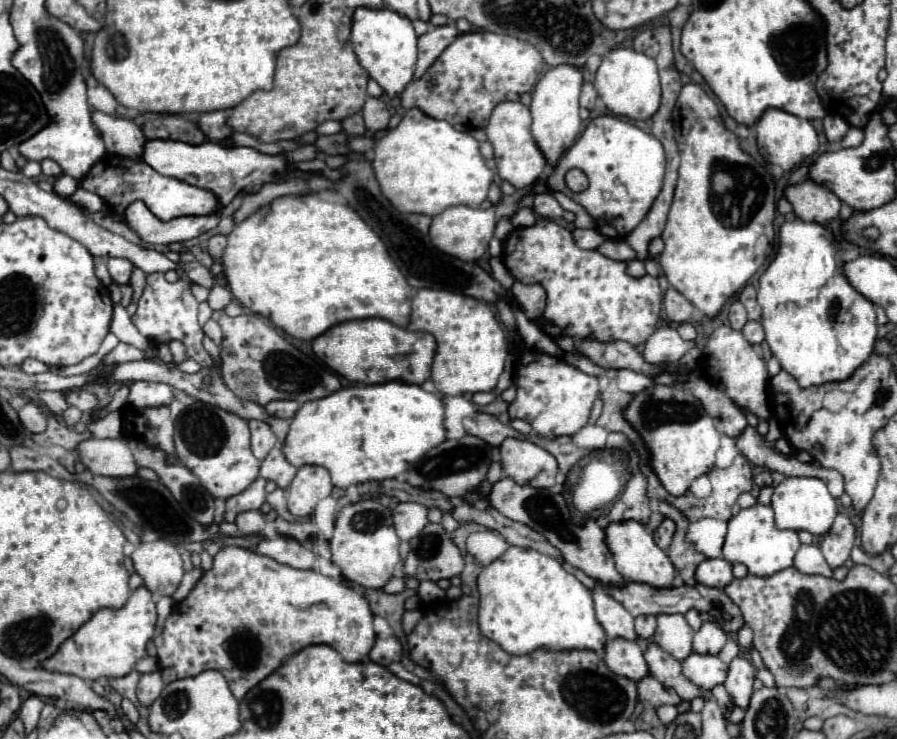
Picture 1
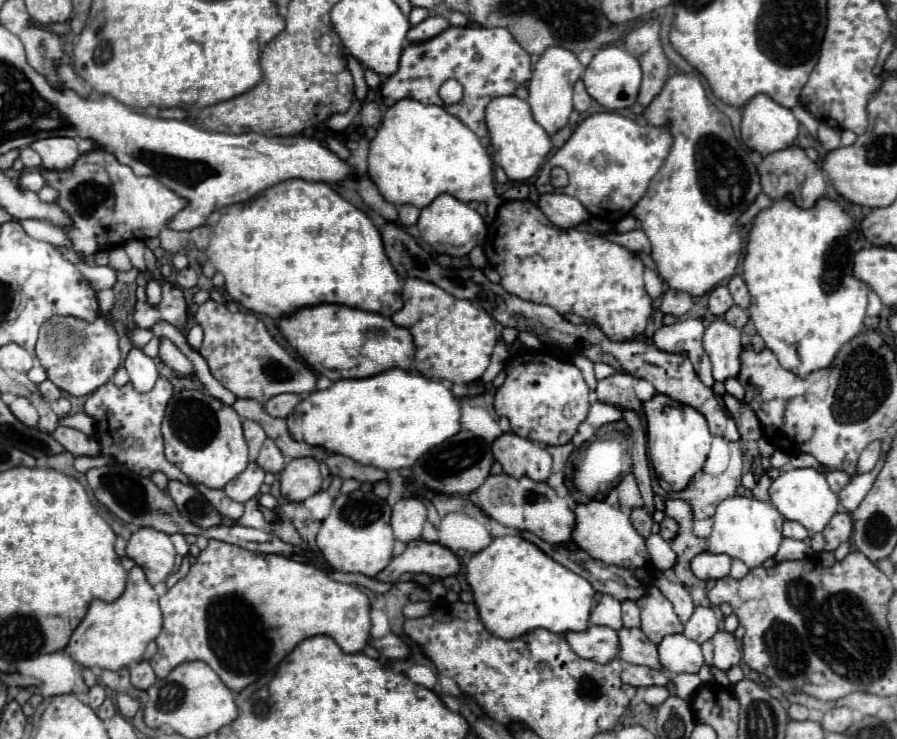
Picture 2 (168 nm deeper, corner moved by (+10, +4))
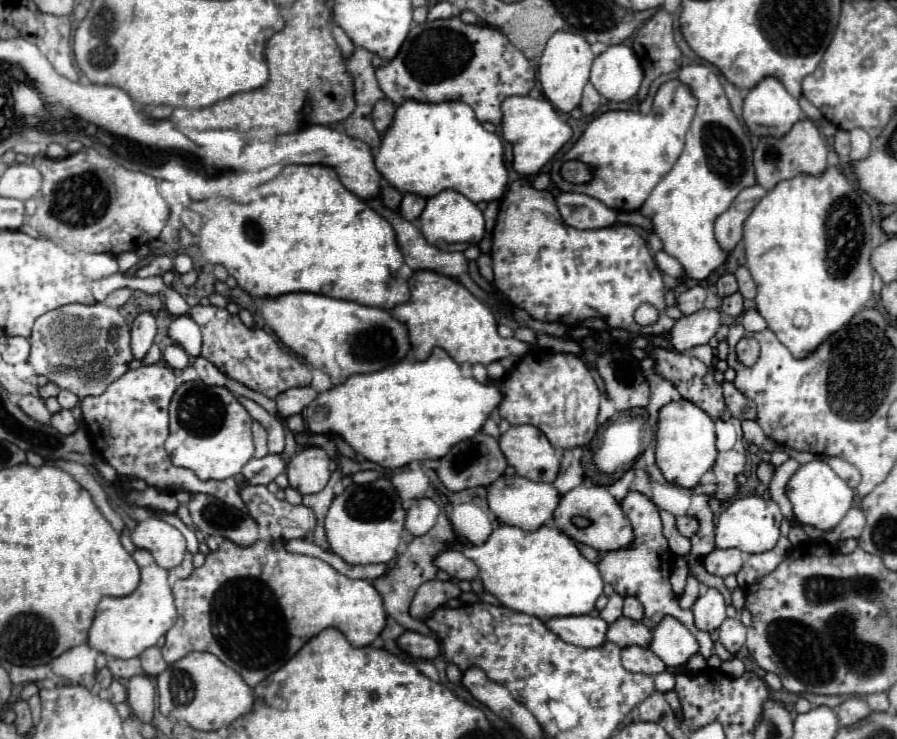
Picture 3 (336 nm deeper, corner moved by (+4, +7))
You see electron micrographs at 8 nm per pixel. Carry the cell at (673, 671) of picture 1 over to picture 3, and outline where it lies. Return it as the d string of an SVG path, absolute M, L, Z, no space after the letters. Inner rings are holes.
M620 617L616 623L610 625L606 637L608 637L608 641L616 643L620 649L630 647L630 645L648 647L650 639L652 639L652 631L642 621L632 621L628 617Z

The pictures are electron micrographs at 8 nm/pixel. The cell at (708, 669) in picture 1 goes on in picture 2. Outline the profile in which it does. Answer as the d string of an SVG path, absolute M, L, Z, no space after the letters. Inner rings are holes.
M668 634L658 644L658 658L664 670L680 672L698 672L704 664L700 644L692 642L684 634Z

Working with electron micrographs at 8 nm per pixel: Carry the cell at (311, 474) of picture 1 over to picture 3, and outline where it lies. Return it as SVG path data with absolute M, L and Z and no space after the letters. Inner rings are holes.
M308 447L298 451L286 467L290 487L300 491L302 495L322 491L330 479L328 463L330 459L320 447Z

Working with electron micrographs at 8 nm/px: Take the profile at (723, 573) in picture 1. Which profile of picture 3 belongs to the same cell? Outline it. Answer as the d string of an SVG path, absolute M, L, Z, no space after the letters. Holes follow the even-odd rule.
M714 549L710 555L704 557L704 567L712 575L726 577L738 573L744 559L746 559L744 553L738 549Z

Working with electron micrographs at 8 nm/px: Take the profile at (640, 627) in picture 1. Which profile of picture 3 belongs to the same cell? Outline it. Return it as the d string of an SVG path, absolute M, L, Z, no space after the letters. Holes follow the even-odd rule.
M626 597L624 599L624 617L640 621L644 617L644 607L636 597Z

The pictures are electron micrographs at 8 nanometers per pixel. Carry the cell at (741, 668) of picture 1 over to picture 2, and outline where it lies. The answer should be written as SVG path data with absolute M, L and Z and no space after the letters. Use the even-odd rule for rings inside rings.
M718 630L712 638L712 644L714 644L714 666L718 666L720 670L728 670L730 666L736 666L740 662L742 654L734 634Z

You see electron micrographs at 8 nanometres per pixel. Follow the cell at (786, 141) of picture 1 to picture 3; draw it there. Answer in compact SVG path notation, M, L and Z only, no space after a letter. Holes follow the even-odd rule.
M766 77L748 91L742 117L756 137L786 135L786 131L802 117L802 109L798 99L794 99L778 79Z

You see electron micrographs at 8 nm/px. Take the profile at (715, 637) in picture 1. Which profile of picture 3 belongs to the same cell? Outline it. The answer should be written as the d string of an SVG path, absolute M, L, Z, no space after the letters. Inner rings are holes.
M706 589L698 597L698 601L694 603L692 613L694 613L696 629L712 633L726 619L726 603L724 603L724 597L716 589Z

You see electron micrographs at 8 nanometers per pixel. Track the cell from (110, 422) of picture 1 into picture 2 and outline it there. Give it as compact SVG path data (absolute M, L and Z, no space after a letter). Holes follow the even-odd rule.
M70 414L70 416L64 416L60 418L60 424L62 426L70 426L70 428L76 428L88 436L92 436L92 430L94 430L94 422L92 418L88 418L88 414Z

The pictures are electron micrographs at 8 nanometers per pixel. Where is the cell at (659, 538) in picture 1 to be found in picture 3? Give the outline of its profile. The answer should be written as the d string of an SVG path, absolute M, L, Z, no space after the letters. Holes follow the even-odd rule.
M684 515L684 517L676 517L676 527L678 527L680 535L684 535L684 537L692 537L692 535L698 531L698 521L696 521L694 517L688 517L688 515Z

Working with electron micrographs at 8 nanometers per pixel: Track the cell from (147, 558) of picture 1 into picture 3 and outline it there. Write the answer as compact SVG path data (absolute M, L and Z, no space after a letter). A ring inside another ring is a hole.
M148 517L132 531L132 543L154 555L154 561L164 569L174 569L182 563L186 541L182 533L160 517Z

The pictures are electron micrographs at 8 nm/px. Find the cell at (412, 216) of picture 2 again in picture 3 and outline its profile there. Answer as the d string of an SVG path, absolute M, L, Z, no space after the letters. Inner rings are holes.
M406 193L402 203L400 203L400 215L408 221L414 221L420 217L422 213L422 207L426 207L426 199L420 197L420 195L412 195L412 193Z

